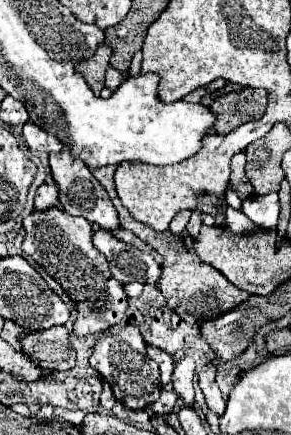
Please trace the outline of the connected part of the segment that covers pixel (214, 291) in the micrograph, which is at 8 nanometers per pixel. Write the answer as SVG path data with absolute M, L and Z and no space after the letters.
M108 165L108 167L100 167L100 169L92 169L92 175L104 185L104 189L108 191L118 217L120 217L120 227L132 231L134 235L138 235L142 241L146 241L154 251L158 251L164 259L162 263L162 277L158 281L158 289L164 295L166 303L170 309L174 309L186 323L198 323L202 325L208 319L214 319L230 309L234 309L236 305L240 305L242 301L246 301L250 295L246 291L240 291L238 287L234 287L220 271L216 271L214 267L206 265L200 261L200 257L194 253L192 247L192 237L182 231L182 233L172 233L170 229L166 231L154 231L148 225L138 223L130 211L120 203L120 197L116 195L114 189L114 173L116 173L116 165Z

